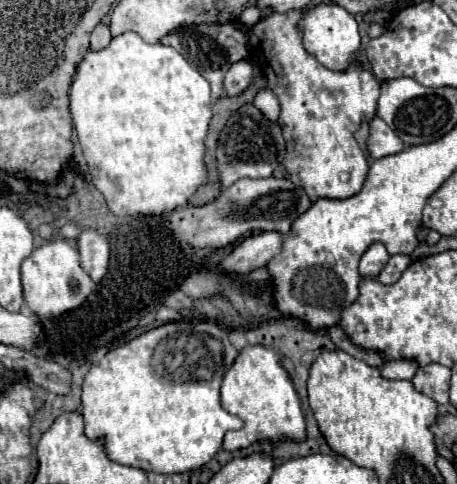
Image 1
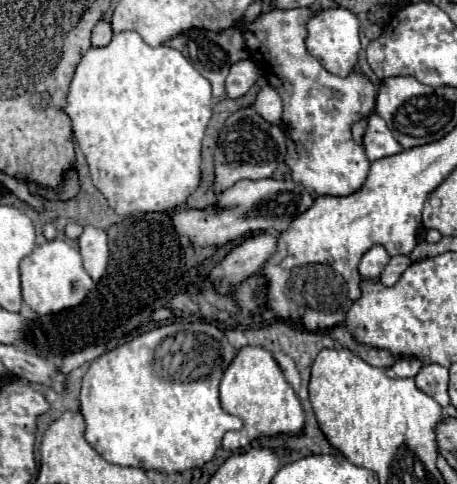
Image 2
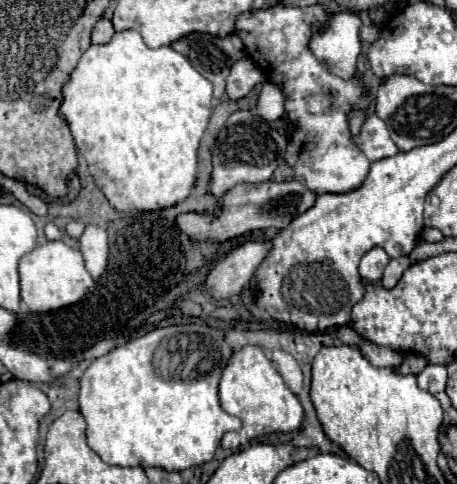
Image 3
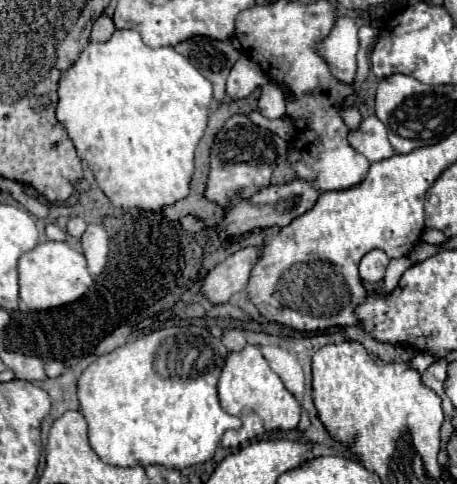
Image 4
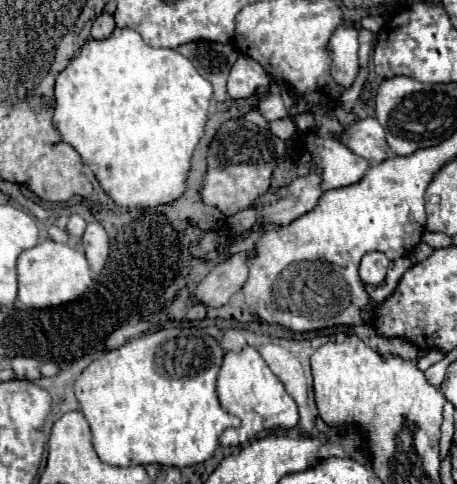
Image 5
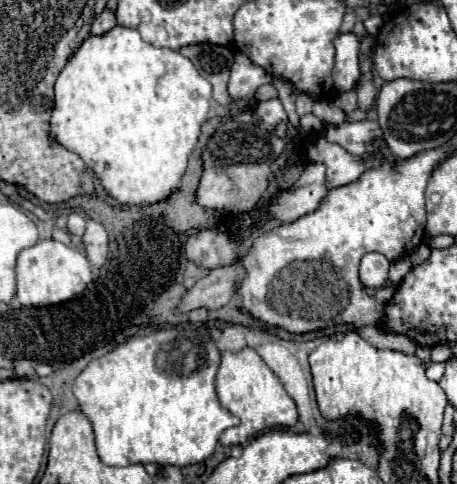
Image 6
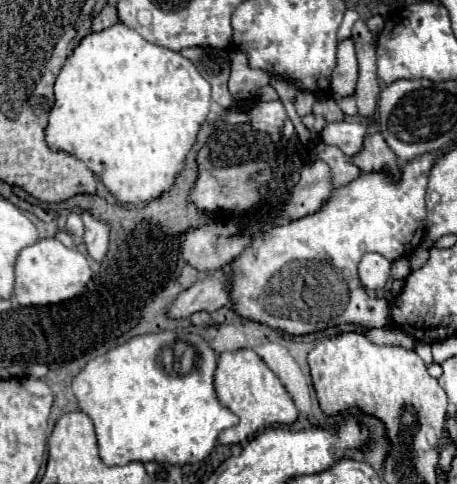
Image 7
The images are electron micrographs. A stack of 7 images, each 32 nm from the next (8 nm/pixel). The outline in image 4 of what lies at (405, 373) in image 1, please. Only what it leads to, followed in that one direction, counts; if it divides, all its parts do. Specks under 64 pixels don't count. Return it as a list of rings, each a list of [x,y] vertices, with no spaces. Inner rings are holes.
[[[418,352],[412,360],[408,360],[408,366],[414,368],[414,370],[418,370],[418,372],[424,372],[434,360],[436,360],[436,358],[434,358],[432,354],[422,354],[422,352]]]

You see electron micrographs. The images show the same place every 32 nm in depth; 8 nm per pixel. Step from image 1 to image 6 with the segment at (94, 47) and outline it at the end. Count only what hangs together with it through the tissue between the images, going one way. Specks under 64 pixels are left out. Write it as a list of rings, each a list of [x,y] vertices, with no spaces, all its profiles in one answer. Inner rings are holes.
[[[104,10],[100,16],[96,16],[96,20],[92,22],[92,36],[102,36],[106,32],[110,32],[116,26],[116,16],[112,10]]]

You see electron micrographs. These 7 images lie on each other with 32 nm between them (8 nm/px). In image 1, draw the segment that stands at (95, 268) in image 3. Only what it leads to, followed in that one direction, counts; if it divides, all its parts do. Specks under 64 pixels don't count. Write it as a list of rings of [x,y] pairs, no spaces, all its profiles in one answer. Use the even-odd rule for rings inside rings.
[[[86,228],[78,236],[78,252],[80,252],[80,266],[98,284],[108,270],[110,260],[108,242],[104,240],[104,236],[100,236],[98,230]]]

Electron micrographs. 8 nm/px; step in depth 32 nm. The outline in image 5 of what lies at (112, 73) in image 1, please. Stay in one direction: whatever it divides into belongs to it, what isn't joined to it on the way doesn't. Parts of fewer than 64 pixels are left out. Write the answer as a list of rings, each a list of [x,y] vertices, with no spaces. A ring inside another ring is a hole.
[[[116,28],[112,32],[112,36],[106,40],[88,40],[88,44],[84,44],[80,54],[66,66],[66,70],[60,72],[60,76],[56,80],[54,124],[56,124],[56,128],[60,128],[60,134],[64,136],[64,140],[68,140],[68,144],[72,144],[76,148],[76,152],[80,154],[80,158],[90,166],[90,170],[94,172],[102,190],[114,200],[116,206],[120,206],[120,208],[134,208],[134,206],[136,208],[156,208],[162,204],[172,204],[186,192],[186,176],[190,172],[192,152],[204,134],[210,98],[212,98],[212,84],[198,74],[198,70],[194,68],[194,64],[188,58],[184,58],[182,54],[178,54],[172,48],[152,48],[152,46],[144,44],[140,34],[132,28]]]

